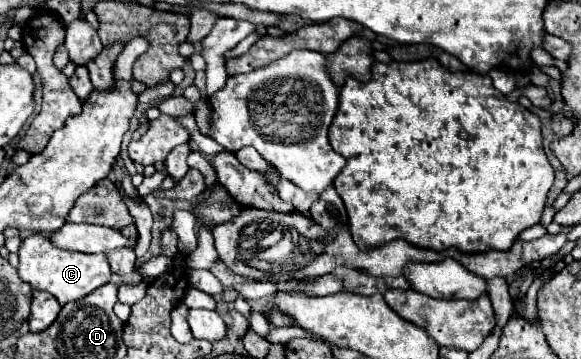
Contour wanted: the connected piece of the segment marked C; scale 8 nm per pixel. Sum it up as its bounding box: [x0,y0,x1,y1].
[19,234,111,306]

